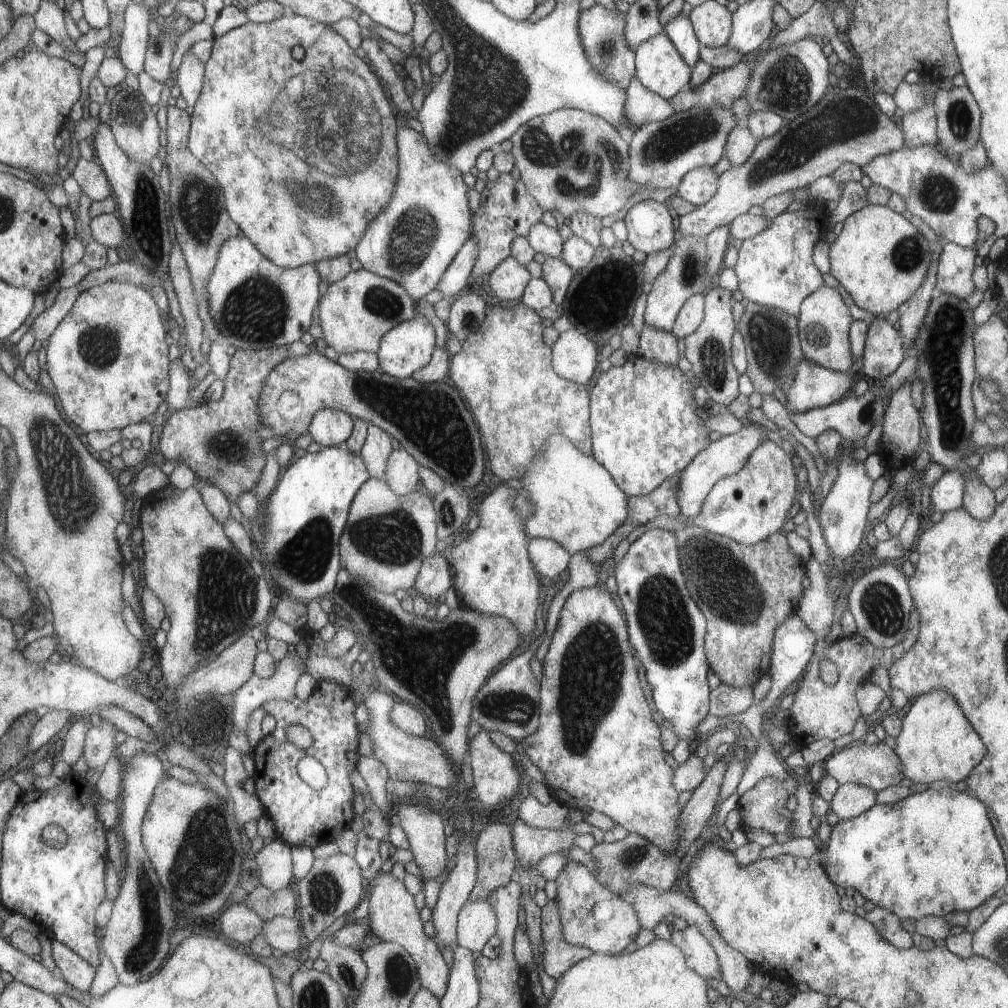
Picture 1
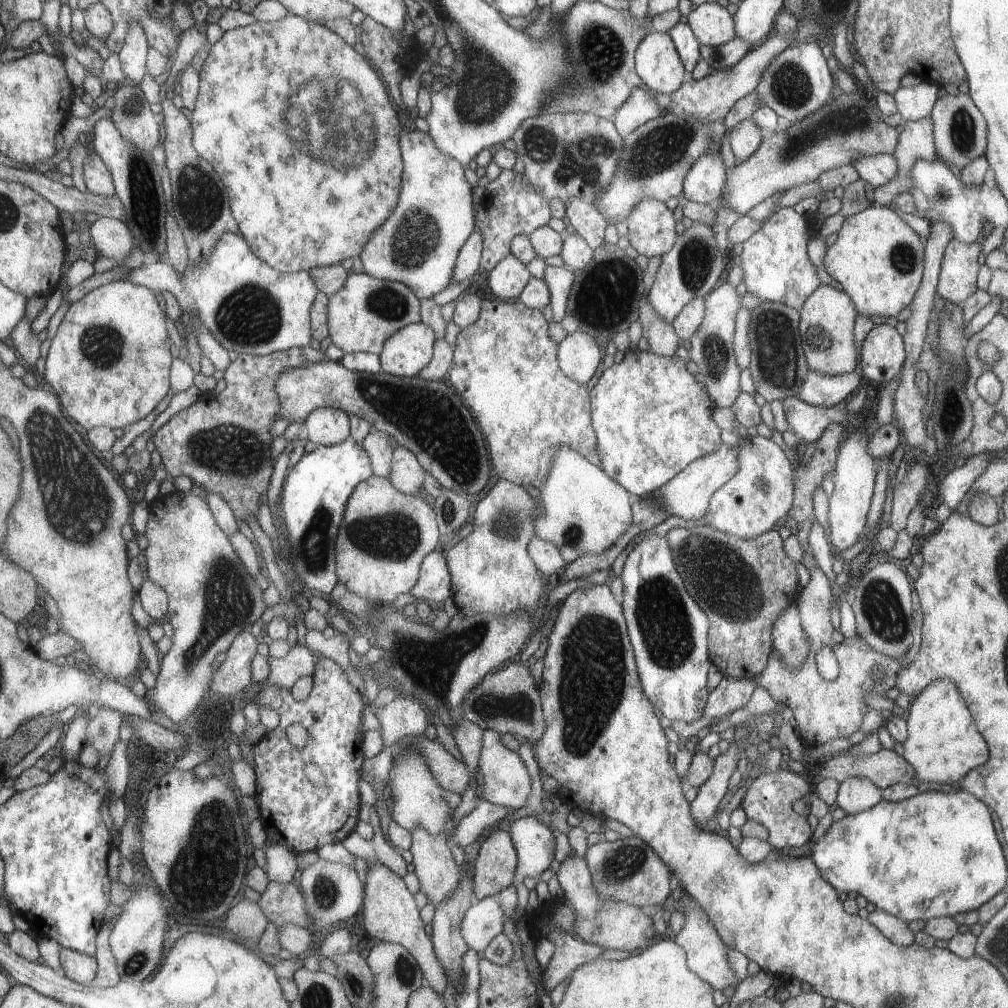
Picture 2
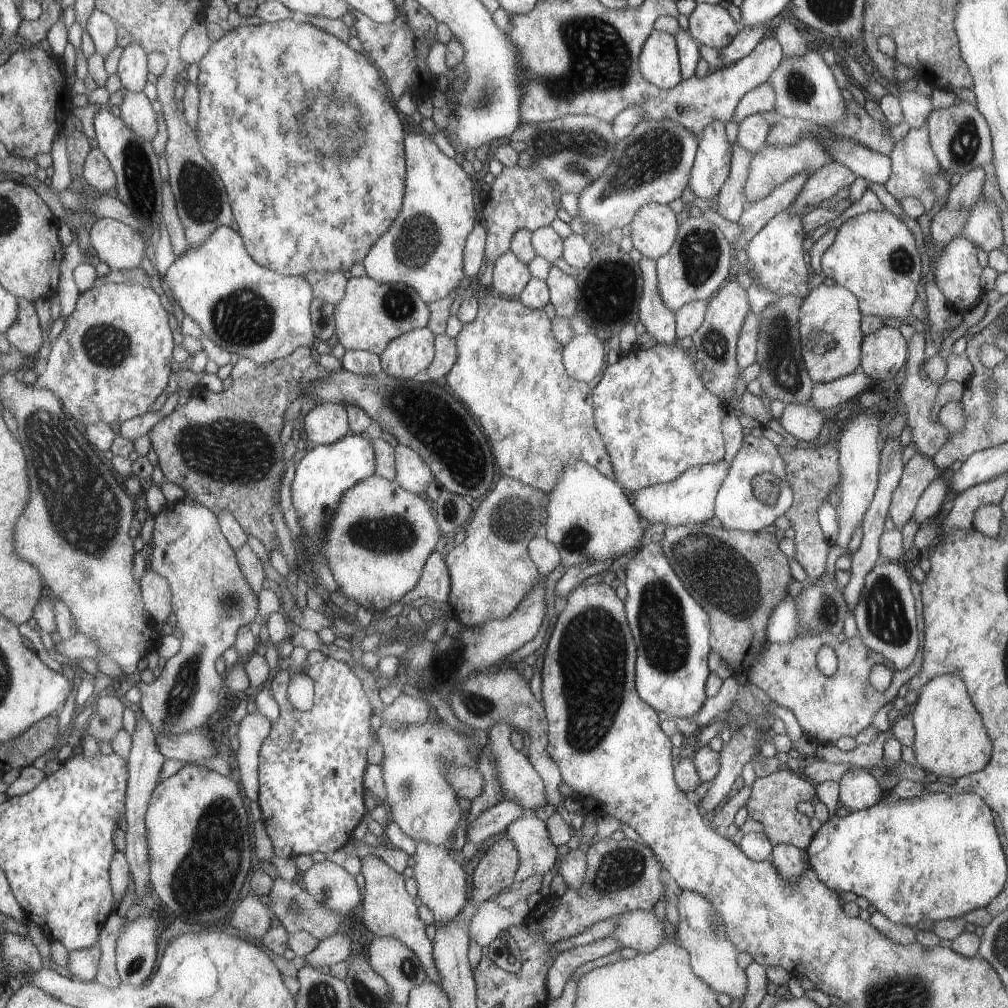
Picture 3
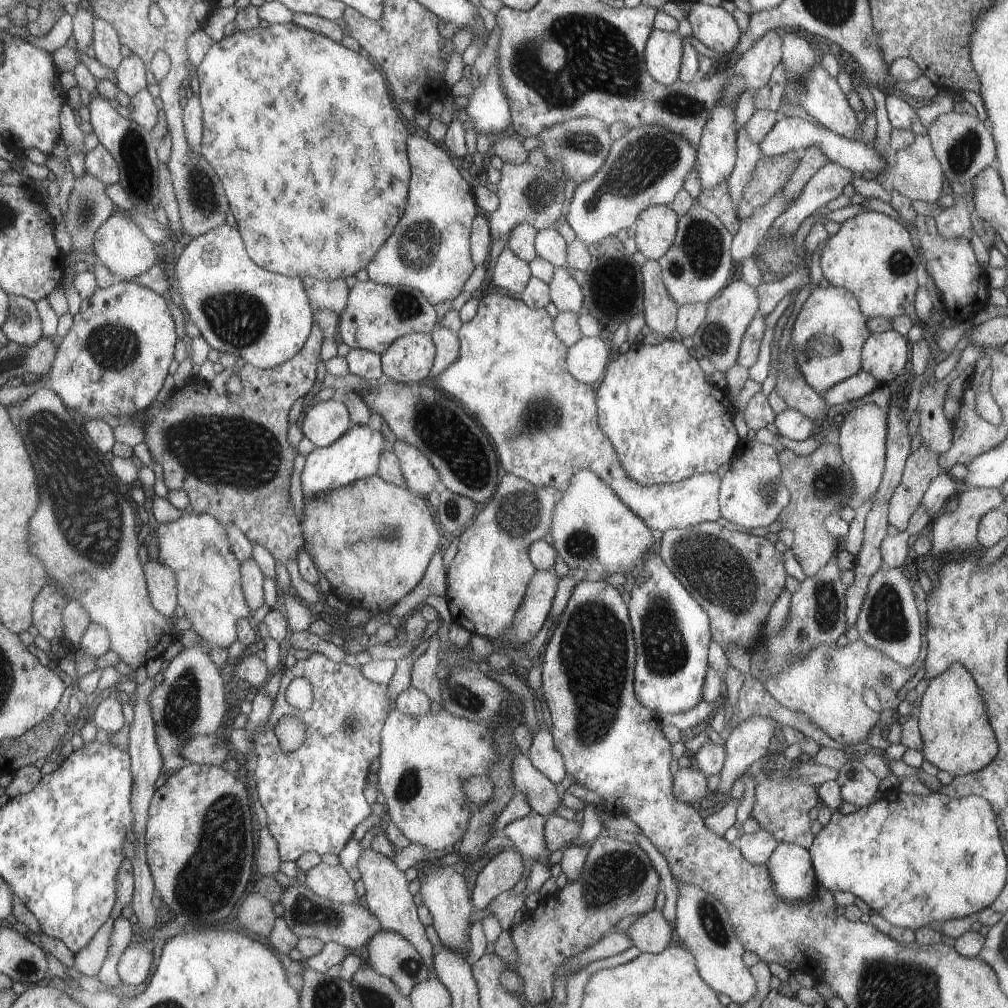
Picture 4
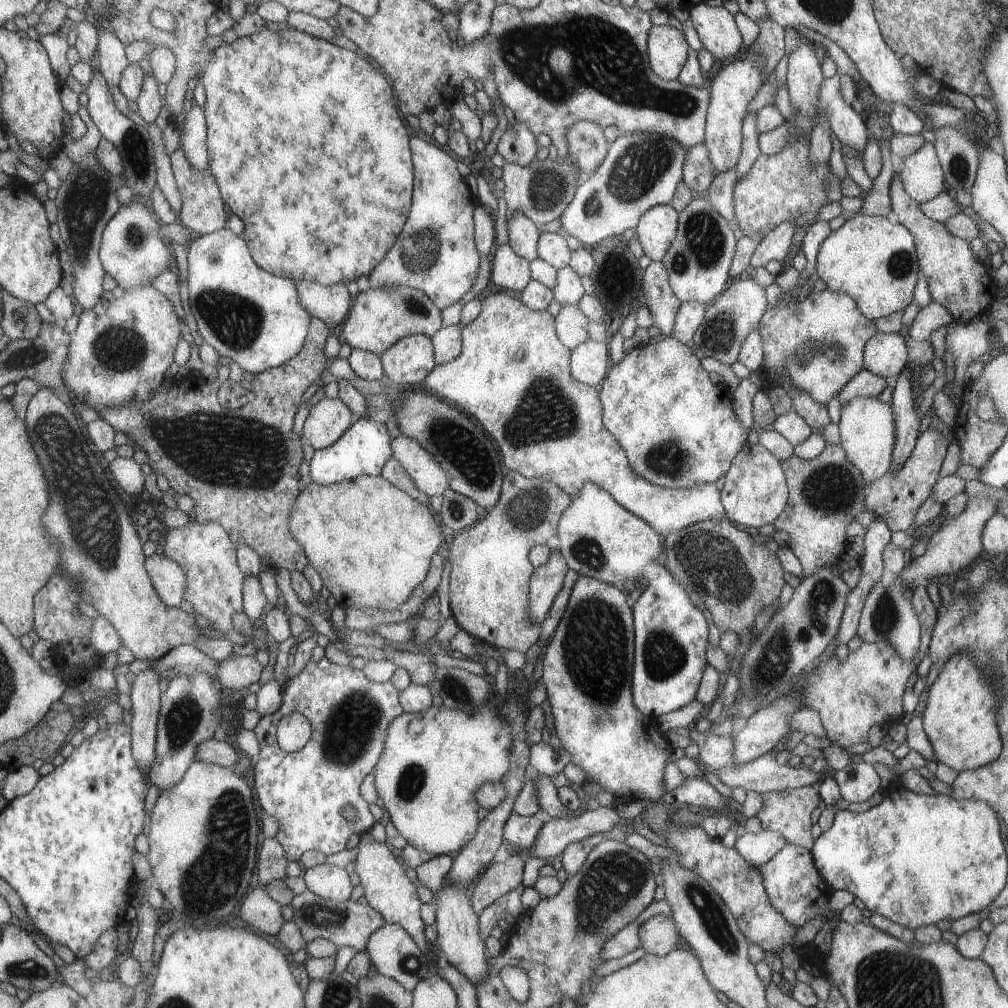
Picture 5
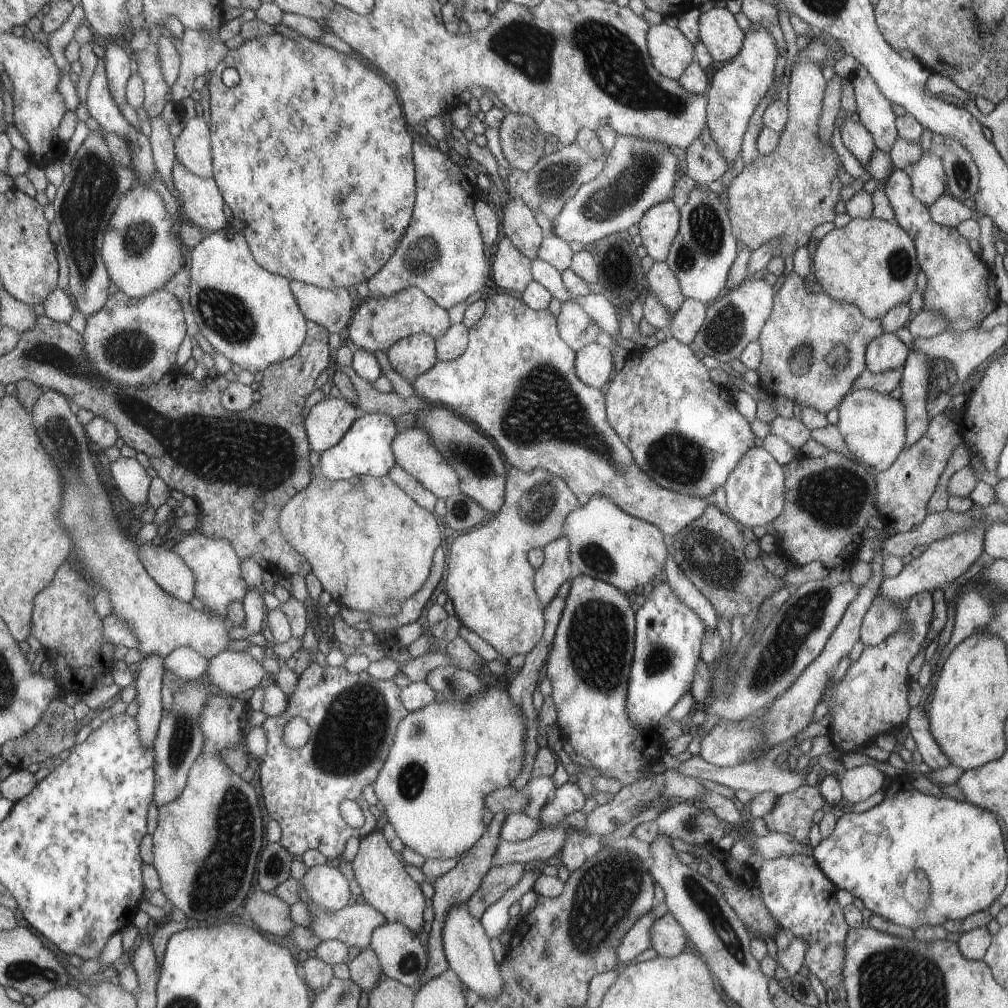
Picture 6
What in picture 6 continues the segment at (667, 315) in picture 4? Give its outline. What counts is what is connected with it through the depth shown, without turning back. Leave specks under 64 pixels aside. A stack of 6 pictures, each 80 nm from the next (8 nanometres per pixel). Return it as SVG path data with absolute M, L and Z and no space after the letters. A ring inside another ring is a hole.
M654 261L647 272L645 286L647 293L653 294L661 304L664 304L670 318L685 300L676 274L665 261Z

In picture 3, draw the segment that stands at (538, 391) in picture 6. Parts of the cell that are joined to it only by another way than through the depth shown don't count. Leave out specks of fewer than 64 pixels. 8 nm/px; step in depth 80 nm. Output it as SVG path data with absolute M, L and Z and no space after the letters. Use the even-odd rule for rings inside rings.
M501 295L483 296L478 298L477 316L473 321L462 325L454 341L457 343L458 358L454 362L454 366L443 377L441 383L447 385L448 390L467 406L475 418L479 419L479 426L483 427L483 432L490 439L491 450L494 450L495 466L499 467L501 476L518 480L523 484L547 493L554 488L555 483L560 479L562 470L569 462L581 461L595 467L595 470L598 470L608 479L615 480L615 475L612 473L613 463L610 461L610 455L607 454L602 435L598 433L598 429L594 425L593 393L589 392L587 383L576 381L566 373L566 369L562 366L562 348L564 346L554 337L550 327L550 319L547 318L542 308L531 309L526 307L519 298L507 298ZM723 459L716 463L709 463L701 466L694 466L687 469L685 473L680 474L673 481L668 483L659 483L657 485L651 485L647 488L639 489L636 491L627 491L621 486L621 490L627 494L629 502L631 502L637 513L650 525L655 523L661 523L665 527L676 527L693 523L705 523L714 516L714 498L718 494L718 490L722 486L723 479L729 472L729 466L723 463Z

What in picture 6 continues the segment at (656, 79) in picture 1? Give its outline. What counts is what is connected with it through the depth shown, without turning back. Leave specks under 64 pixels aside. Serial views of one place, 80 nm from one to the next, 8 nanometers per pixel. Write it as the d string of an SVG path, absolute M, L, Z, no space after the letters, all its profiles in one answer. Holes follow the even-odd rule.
M663 22L651 25L646 32L651 64L668 79L677 80L694 57L694 46L677 27Z

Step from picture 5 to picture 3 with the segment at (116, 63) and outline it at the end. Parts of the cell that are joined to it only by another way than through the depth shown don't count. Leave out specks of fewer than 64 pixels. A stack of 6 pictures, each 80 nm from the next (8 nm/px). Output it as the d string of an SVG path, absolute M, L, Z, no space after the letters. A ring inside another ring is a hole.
M95 9L89 19L86 30L93 40L96 51L107 58L118 46L118 27L111 15Z

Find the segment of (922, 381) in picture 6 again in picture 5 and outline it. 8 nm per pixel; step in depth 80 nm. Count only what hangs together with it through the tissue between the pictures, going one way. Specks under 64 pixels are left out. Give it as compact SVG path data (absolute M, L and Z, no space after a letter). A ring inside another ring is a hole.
M902 370L899 378L895 379L893 384L892 398L890 406L894 410L895 440L891 453L890 468L895 472L910 456L917 438L919 430L919 421L913 406L913 394L911 394L911 384L909 377L911 370Z

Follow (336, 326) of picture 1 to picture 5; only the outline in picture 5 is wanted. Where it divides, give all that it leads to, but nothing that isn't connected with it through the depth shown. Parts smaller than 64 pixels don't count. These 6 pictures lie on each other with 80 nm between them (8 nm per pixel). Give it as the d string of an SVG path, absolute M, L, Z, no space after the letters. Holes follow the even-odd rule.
M394 286L369 288L353 298L350 309L341 325L341 336L351 349L361 349L380 355L394 342L407 335L433 336L443 327L440 309L434 301L419 289Z

